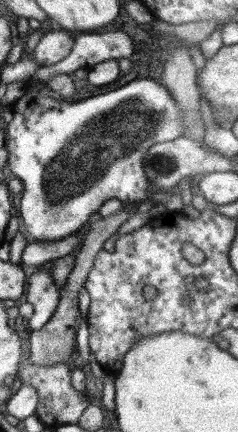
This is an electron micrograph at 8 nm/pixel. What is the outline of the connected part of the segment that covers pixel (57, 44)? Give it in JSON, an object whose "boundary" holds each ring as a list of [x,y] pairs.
{"boundary":[[[62,29],[45,33],[34,50],[33,58],[40,66],[52,66],[62,61],[72,51],[74,38],[64,33]]]}

